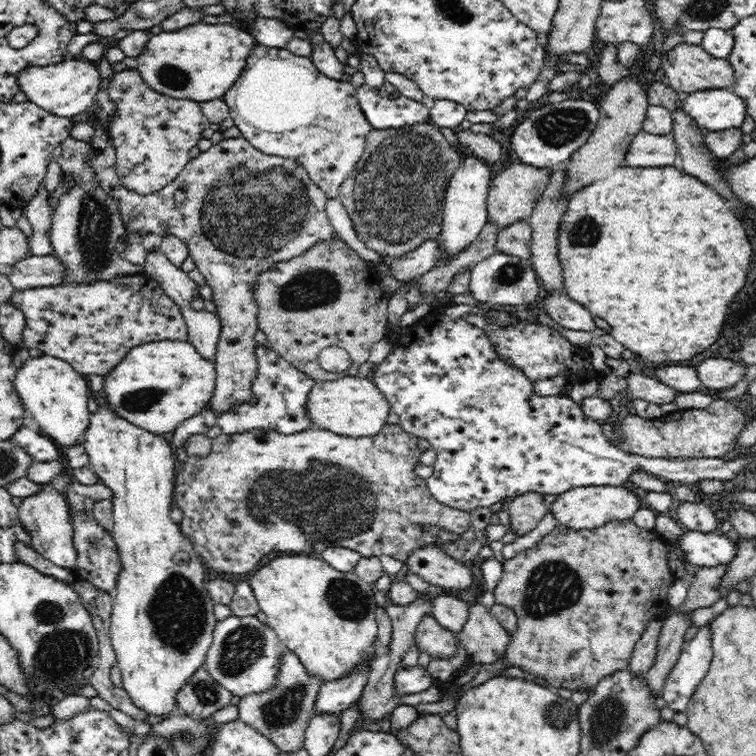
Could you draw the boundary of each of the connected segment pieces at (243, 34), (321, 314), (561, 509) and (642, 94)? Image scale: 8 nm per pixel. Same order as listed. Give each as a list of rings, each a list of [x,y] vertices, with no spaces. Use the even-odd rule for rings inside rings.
[[[200,22],[174,32],[162,31],[153,35],[142,54],[136,57],[136,70],[156,92],[175,99],[203,103],[223,98],[227,90],[243,75],[248,56],[259,46],[256,38],[237,24]]]
[[[337,235],[330,242],[318,243],[314,247],[308,249],[306,252],[303,252],[300,256],[292,257],[290,260],[284,262],[277,262],[261,272],[258,281],[253,286],[252,292],[254,300],[258,305],[257,310],[257,327],[266,334],[266,340],[263,345],[268,347],[270,350],[277,352],[286,362],[291,363],[294,368],[297,368],[300,372],[303,372],[305,375],[308,375],[310,378],[313,378],[317,381],[331,381],[344,378],[344,376],[356,376],[358,374],[358,369],[362,364],[368,362],[368,356],[372,344],[382,340],[386,332],[386,326],[388,326],[388,311],[387,304],[389,303],[389,295],[386,291],[382,291],[378,286],[379,276],[376,274],[376,271],[373,269],[373,265],[365,261],[363,258],[360,258],[354,250],[352,250],[343,240],[340,240]],[[329,346],[340,346],[344,350],[348,351],[350,355],[351,365],[346,372],[326,372],[322,370],[318,364],[318,355],[322,348]]]
[[[625,486],[620,487],[580,487],[558,495],[549,506],[559,526],[574,530],[593,529],[608,524],[609,521],[633,518],[641,508],[641,500]]]
[[[632,66],[631,78],[616,82],[601,96],[597,105],[599,109],[599,121],[595,132],[588,138],[582,148],[576,149],[565,164],[565,178],[561,192],[568,196],[578,192],[580,188],[594,182],[598,182],[610,175],[618,166],[622,167],[625,163],[626,152],[632,140],[642,131],[647,108],[650,106],[645,85],[641,84],[635,75],[636,68]]]

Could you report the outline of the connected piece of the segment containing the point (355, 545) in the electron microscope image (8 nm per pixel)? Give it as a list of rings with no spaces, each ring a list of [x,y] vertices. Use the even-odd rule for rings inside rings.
[[[388,422],[374,436],[363,436],[358,439],[340,438],[333,432],[316,428],[292,434],[280,434],[273,430],[259,428],[231,435],[221,433],[212,439],[212,450],[206,458],[190,456],[176,467],[173,505],[180,508],[183,513],[182,521],[179,524],[180,532],[207,566],[216,572],[230,574],[244,575],[250,572],[271,551],[288,551],[298,555],[318,556],[320,552],[324,552],[326,548],[332,548],[332,546],[350,548],[365,558],[386,555],[406,562],[412,552],[436,544],[435,530],[461,535],[471,526],[469,512],[452,509],[436,501],[427,488],[427,482],[417,476],[414,471],[416,466],[421,464],[420,454],[422,452],[418,449],[419,439],[416,435],[406,432],[400,424]]]

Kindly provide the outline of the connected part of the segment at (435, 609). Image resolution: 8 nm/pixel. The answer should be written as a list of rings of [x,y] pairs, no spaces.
[[[433,596],[431,614],[440,626],[457,634],[468,620],[470,604],[457,596]]]

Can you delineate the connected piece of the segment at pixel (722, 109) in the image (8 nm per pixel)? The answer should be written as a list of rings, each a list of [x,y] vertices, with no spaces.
[[[730,88],[700,89],[684,95],[681,102],[681,108],[709,132],[741,128],[747,115],[745,107],[745,100]]]

